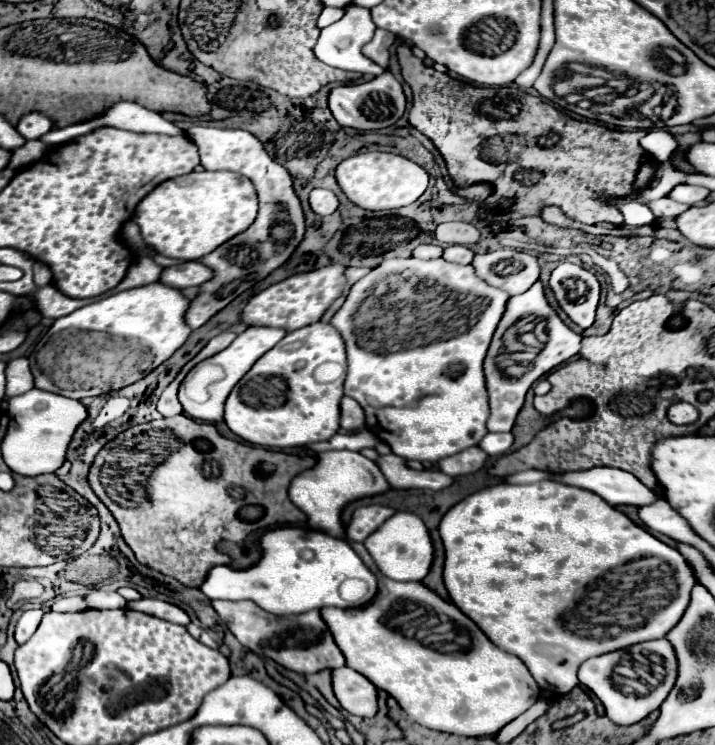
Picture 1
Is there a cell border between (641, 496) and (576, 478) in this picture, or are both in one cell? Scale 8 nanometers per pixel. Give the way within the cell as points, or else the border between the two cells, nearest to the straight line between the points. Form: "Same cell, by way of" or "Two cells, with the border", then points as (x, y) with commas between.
Same cell, by way of (621, 484)

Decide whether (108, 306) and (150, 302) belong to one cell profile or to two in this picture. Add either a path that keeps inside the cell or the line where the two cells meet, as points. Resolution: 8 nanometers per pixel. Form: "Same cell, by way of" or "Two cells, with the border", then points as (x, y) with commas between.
Same cell, by way of (119, 302), (147, 299)

